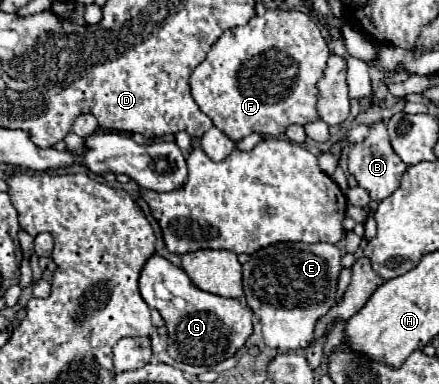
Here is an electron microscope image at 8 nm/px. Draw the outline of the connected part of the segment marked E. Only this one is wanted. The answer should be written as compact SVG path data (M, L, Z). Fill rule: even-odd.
M283 242L257 250L251 254L249 262L243 264L243 288L249 308L263 324L263 342L277 352L299 352L313 342L313 330L321 316L329 312L335 304L337 278L341 272L341 252L333 244L303 244L303 242Z

